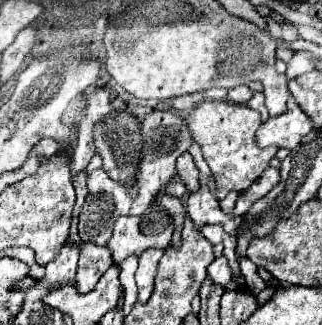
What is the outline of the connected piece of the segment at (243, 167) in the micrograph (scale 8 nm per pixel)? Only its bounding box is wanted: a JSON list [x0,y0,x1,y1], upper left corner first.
[186,101,280,199]

